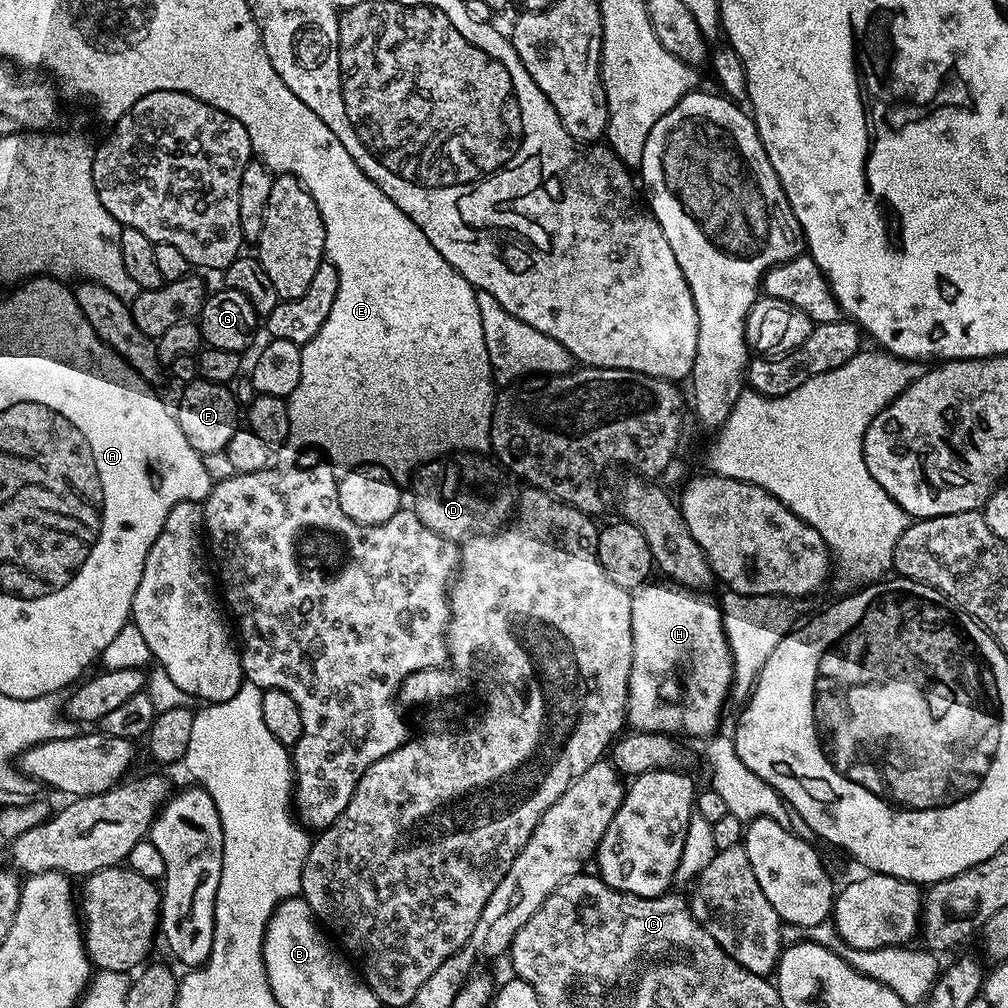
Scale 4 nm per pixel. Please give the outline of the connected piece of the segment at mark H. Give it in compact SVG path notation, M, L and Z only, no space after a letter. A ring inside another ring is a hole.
M663 582L664 584L645 583L643 586L635 589L631 593L632 605L630 606L630 626L632 627L632 665L630 666L630 682L628 683L628 710L626 713L626 724L629 729L637 732L663 732L665 734L680 734L676 732L685 732L688 736L704 736L708 738L717 731L720 724L720 711L724 708L724 696L729 695L730 685L732 683L732 651L728 645L728 639L724 633L724 614L719 603L716 604L700 590L683 588L673 582ZM667 664L681 664L684 667L684 696L688 699L688 708L679 708L676 704L663 704L660 701L660 683L664 680L664 667Z

